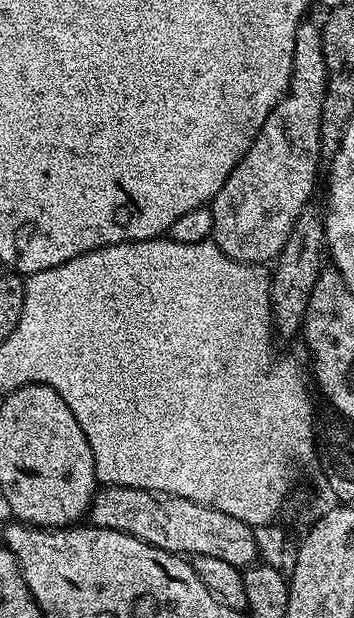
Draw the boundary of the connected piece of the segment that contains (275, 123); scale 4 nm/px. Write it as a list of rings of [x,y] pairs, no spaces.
[[[304,22],[296,30],[296,50],[292,54],[292,74],[290,88],[282,101],[268,114],[254,145],[244,154],[244,158],[228,174],[224,186],[210,201],[208,207],[214,223],[213,243],[219,250],[245,264],[265,265],[266,260],[273,261],[284,250],[288,234],[296,218],[311,203],[310,195],[314,192],[314,183],[318,180],[318,164],[322,139],[320,138],[320,110],[326,93],[326,63],[322,49],[322,30],[317,23]]]

